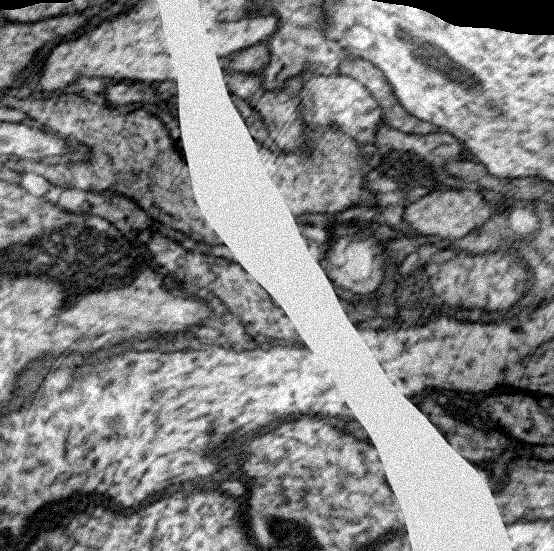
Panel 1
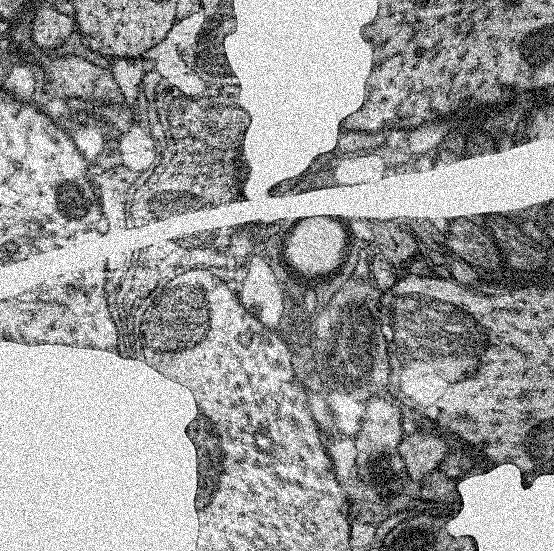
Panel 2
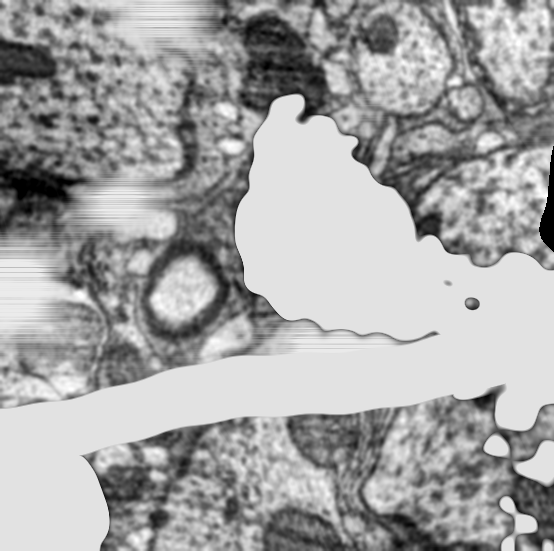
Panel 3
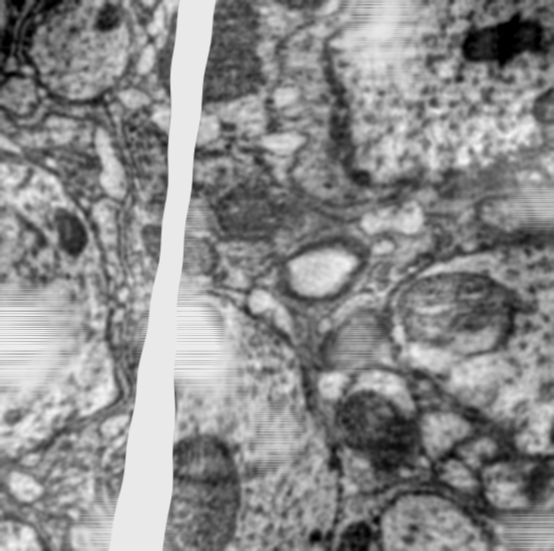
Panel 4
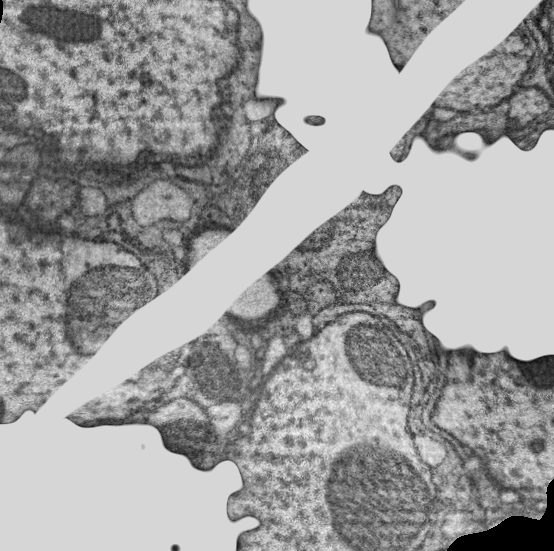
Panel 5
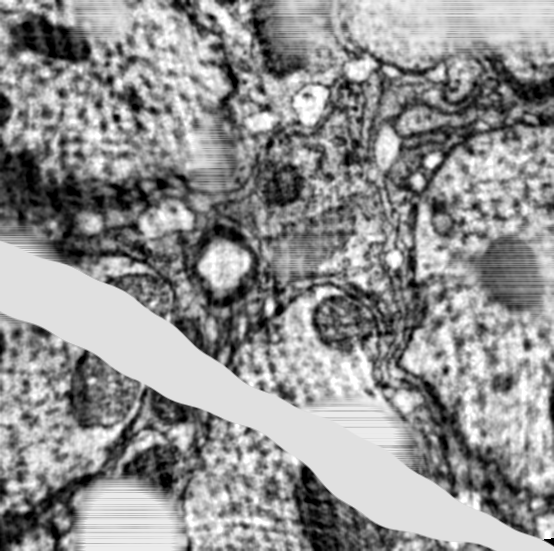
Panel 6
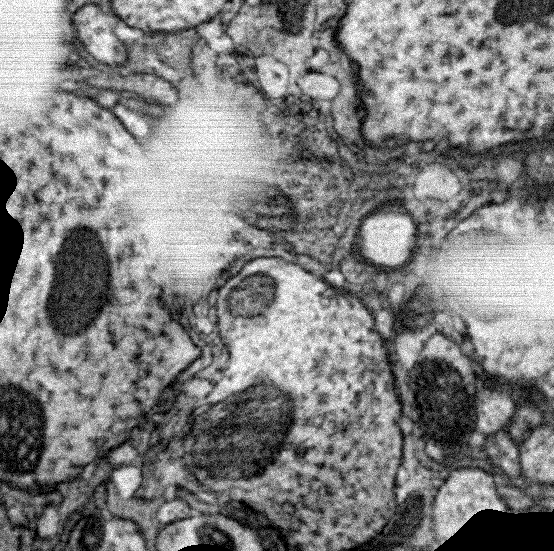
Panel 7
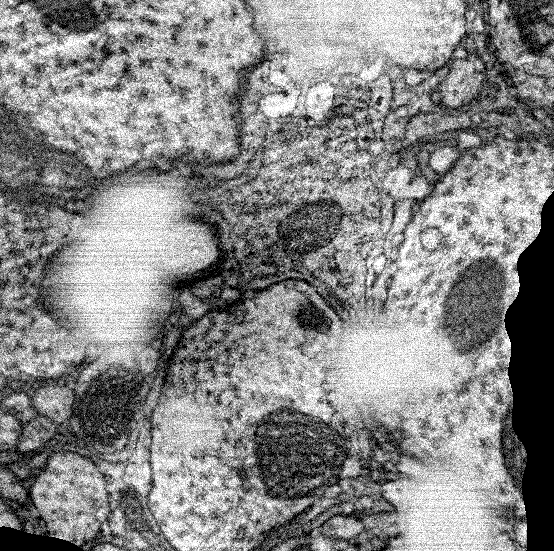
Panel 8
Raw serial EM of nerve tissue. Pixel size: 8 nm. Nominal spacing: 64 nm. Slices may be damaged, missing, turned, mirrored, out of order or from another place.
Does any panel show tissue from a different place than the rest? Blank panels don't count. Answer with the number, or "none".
1

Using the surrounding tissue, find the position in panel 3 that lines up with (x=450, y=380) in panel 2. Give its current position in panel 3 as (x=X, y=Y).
(x=44, y=374)

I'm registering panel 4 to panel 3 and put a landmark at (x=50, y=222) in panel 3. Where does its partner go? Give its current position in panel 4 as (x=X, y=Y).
(x=477, y=205)

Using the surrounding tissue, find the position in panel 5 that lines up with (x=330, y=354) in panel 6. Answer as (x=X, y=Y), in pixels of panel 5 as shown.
(x=365, y=387)

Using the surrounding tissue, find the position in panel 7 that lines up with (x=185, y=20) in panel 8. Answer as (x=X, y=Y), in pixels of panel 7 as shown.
(x=412, y=11)

